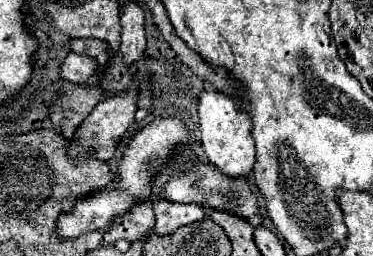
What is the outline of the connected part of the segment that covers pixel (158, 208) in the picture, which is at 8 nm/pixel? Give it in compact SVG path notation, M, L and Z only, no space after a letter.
M156 201L154 203L156 213L156 233L168 235L174 233L178 227L202 221L206 217L204 207L196 203L172 203L172 201Z

